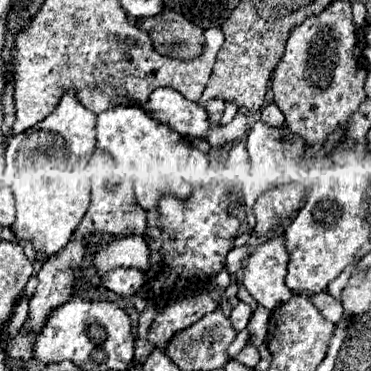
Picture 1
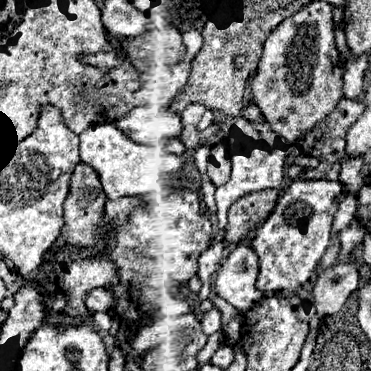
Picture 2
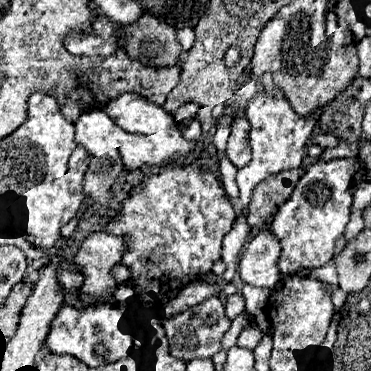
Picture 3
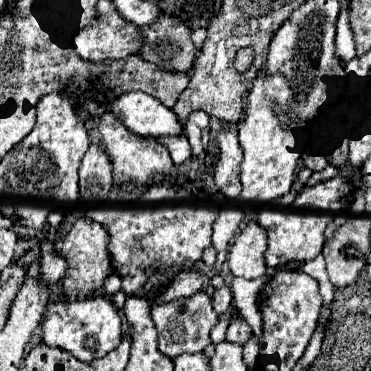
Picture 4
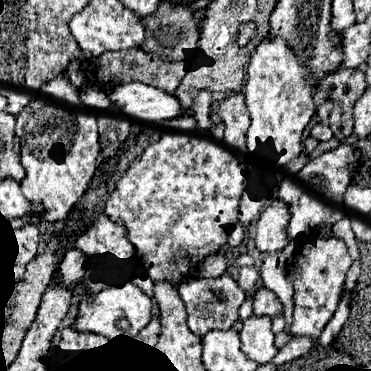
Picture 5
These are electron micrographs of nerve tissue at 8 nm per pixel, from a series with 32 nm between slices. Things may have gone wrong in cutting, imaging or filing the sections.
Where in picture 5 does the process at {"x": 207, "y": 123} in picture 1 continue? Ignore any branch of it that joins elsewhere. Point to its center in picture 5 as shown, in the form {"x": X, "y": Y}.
{"x": 140, "y": 103}

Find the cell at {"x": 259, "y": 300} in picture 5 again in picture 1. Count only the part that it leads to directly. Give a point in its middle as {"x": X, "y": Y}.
{"x": 249, "y": 356}

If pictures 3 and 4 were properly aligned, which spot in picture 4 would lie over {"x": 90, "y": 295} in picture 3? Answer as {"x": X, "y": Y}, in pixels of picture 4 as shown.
{"x": 79, "y": 282}

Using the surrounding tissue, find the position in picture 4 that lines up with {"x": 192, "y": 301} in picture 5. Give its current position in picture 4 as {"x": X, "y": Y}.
{"x": 164, "y": 322}

